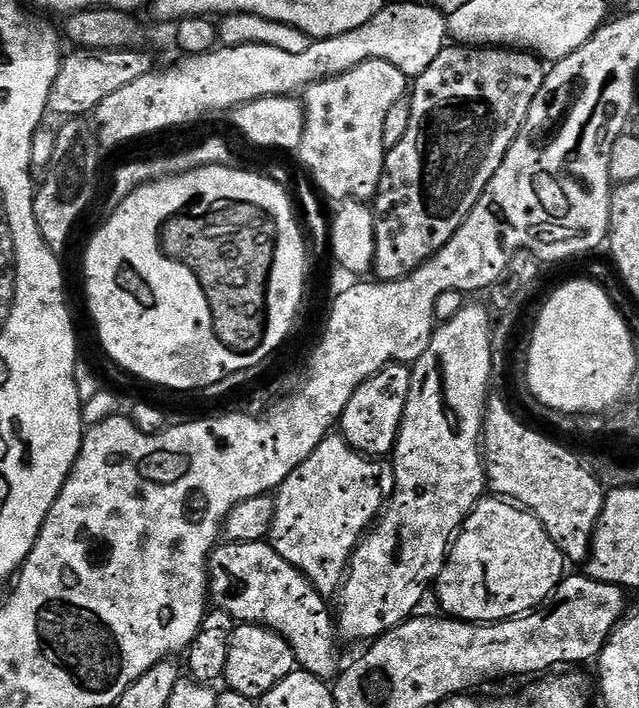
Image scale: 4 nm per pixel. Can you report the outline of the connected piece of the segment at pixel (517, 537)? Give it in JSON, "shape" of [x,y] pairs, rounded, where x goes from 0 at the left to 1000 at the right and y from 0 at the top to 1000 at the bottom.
{"shape":[[[753,703],[740,715],[737,726],[726,733],[726,744],[720,747],[717,756],[709,761],[707,773],[701,777],[701,788],[696,791],[689,806],[689,814],[679,826],[679,842],[682,836],[682,847],[689,852],[690,859],[687,859],[687,863],[717,876],[731,876],[734,881],[778,881],[781,876],[804,876],[809,870],[823,869],[834,859],[845,857],[886,812],[886,804],[883,804],[886,801],[886,792],[883,785],[873,777],[873,771],[867,771],[861,754],[854,754],[848,737],[834,723],[825,723],[822,718],[812,716],[787,703],[764,705]]]}

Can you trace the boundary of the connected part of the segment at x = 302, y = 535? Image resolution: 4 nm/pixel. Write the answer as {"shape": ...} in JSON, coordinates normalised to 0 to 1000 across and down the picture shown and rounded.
{"shape":[[[513,614],[430,696],[426,774],[466,804],[502,842],[524,843],[538,823],[551,778],[601,722],[618,685],[620,671],[606,648],[568,644],[537,616]]]}

